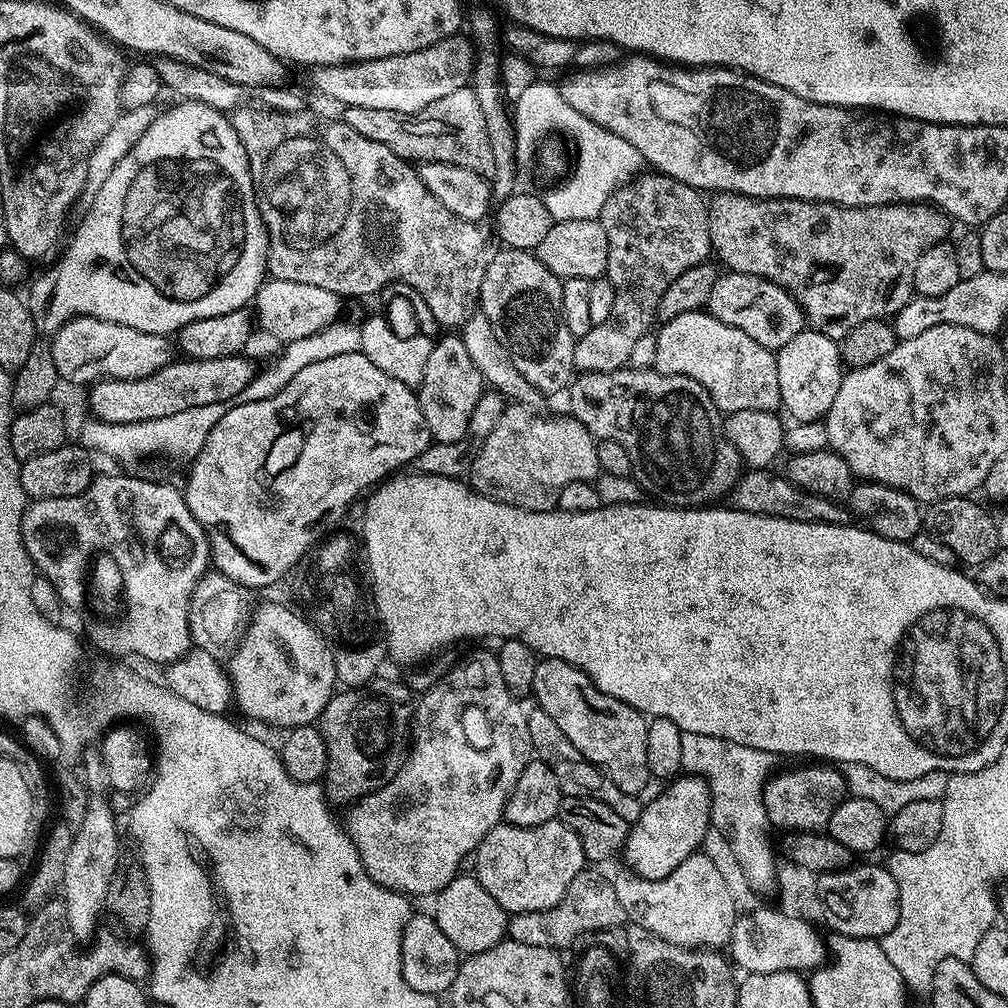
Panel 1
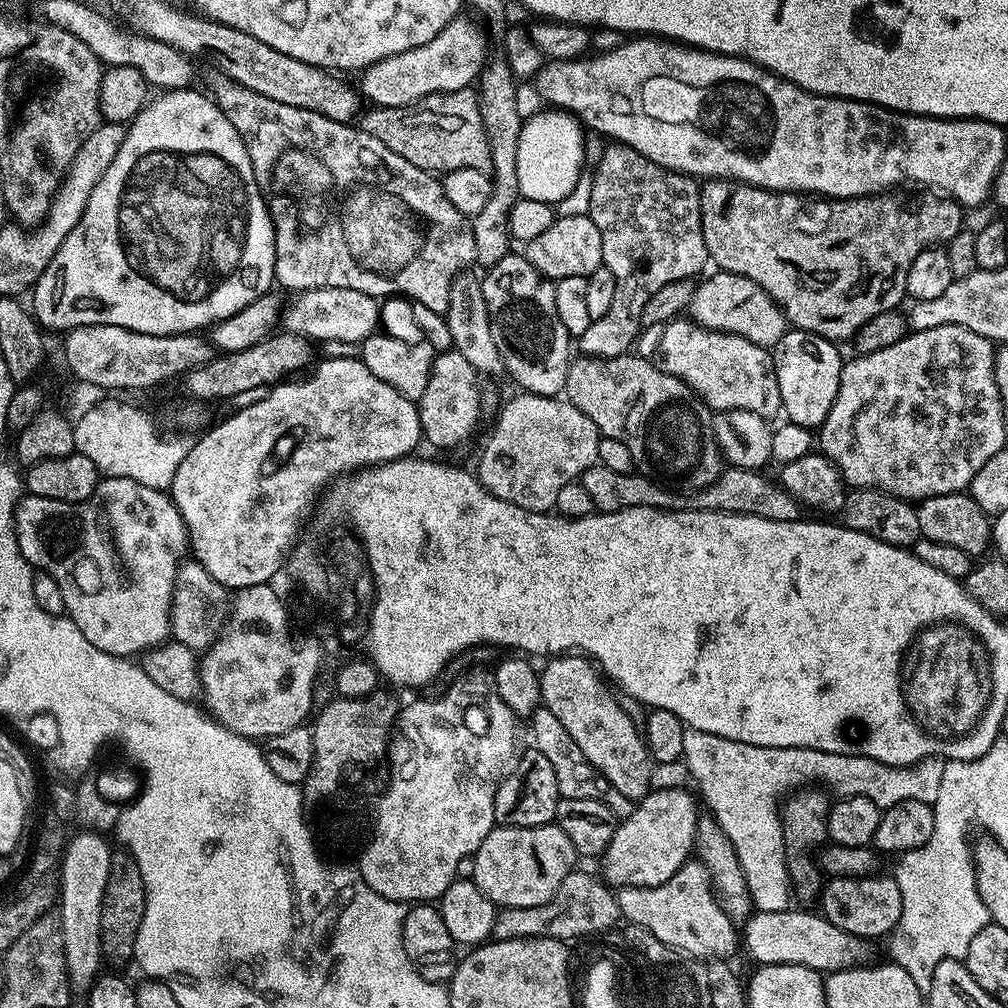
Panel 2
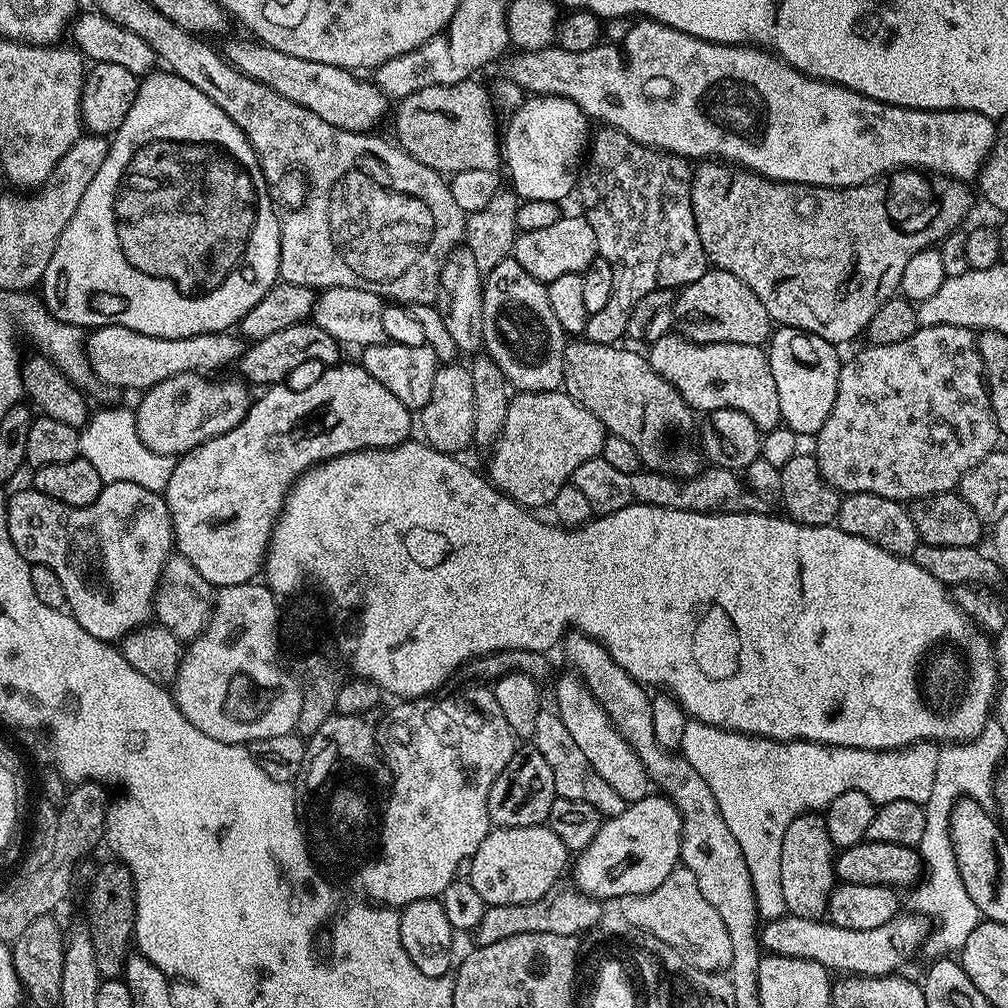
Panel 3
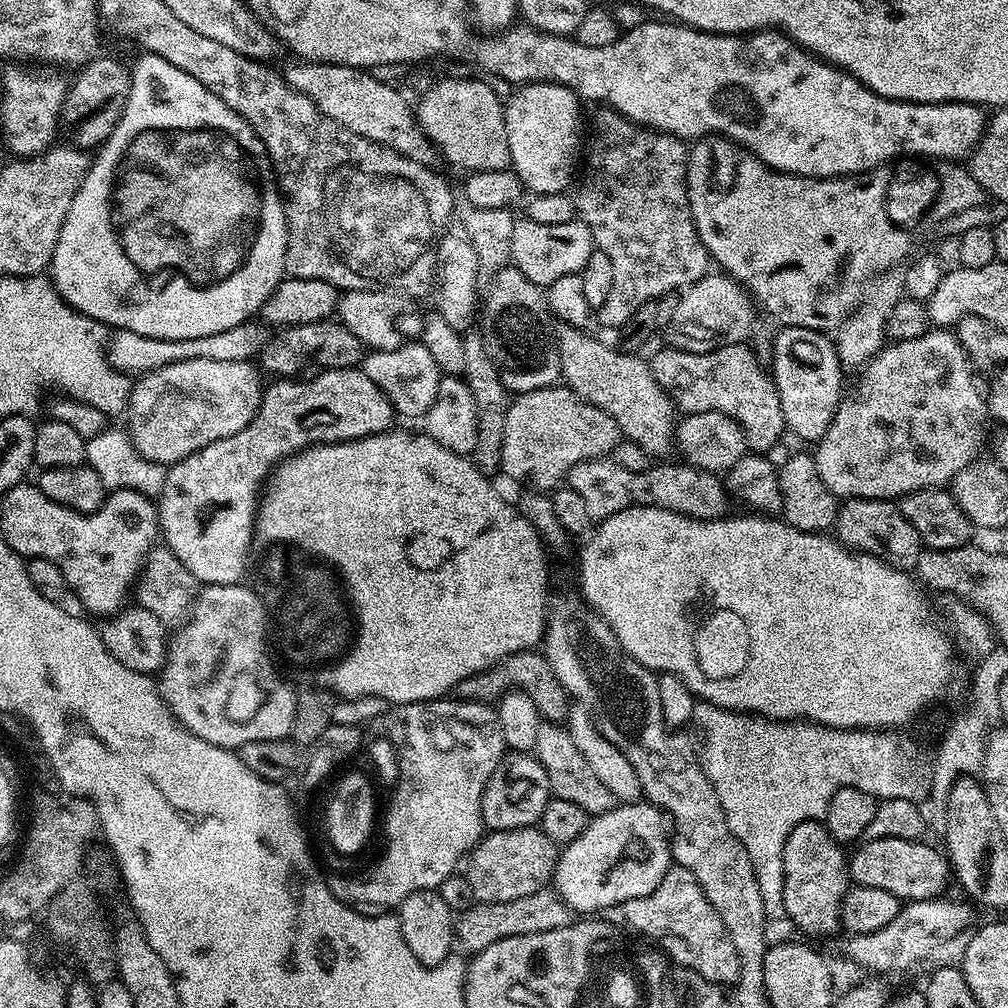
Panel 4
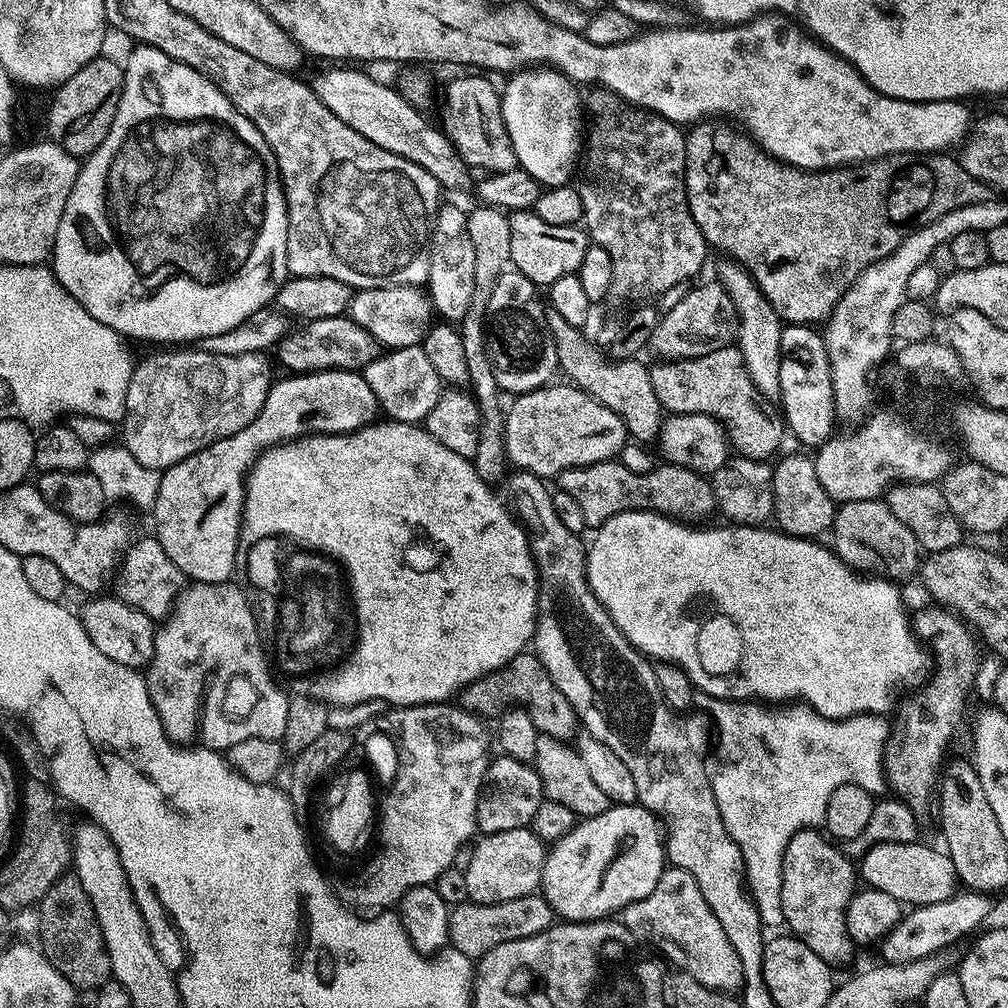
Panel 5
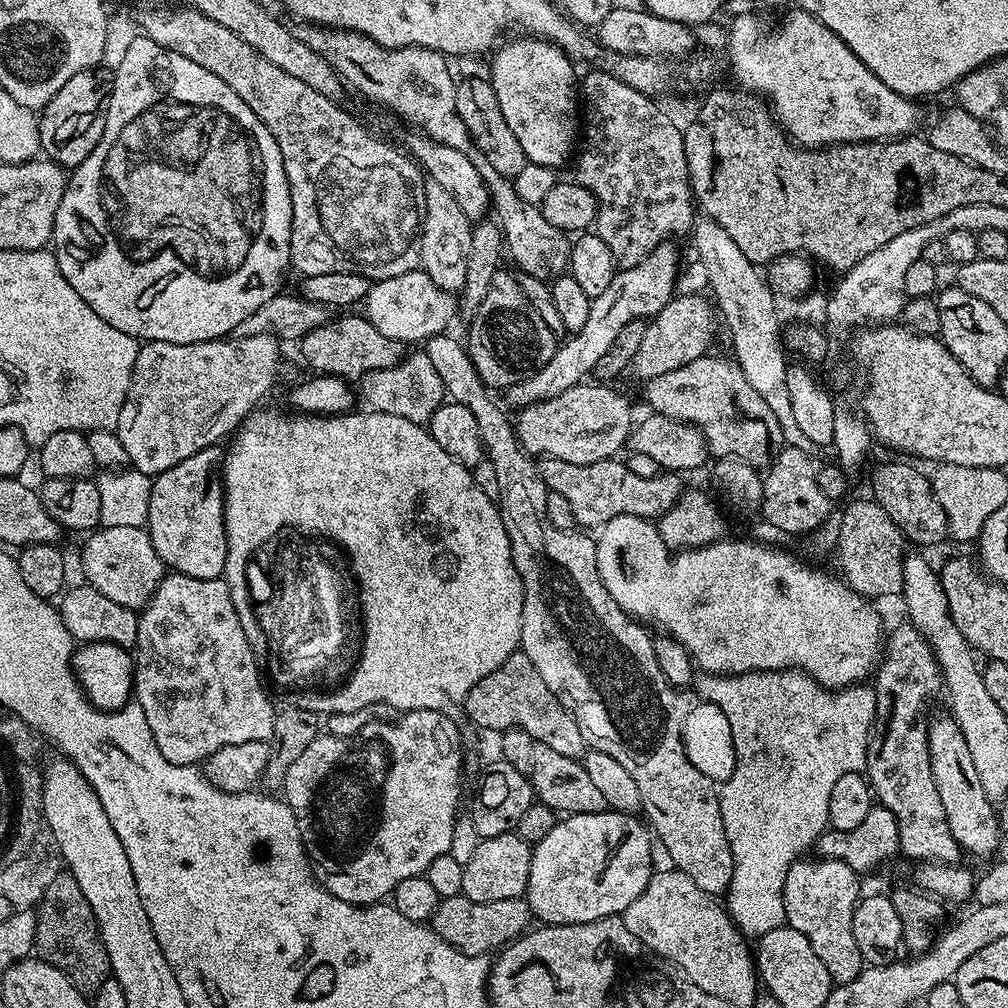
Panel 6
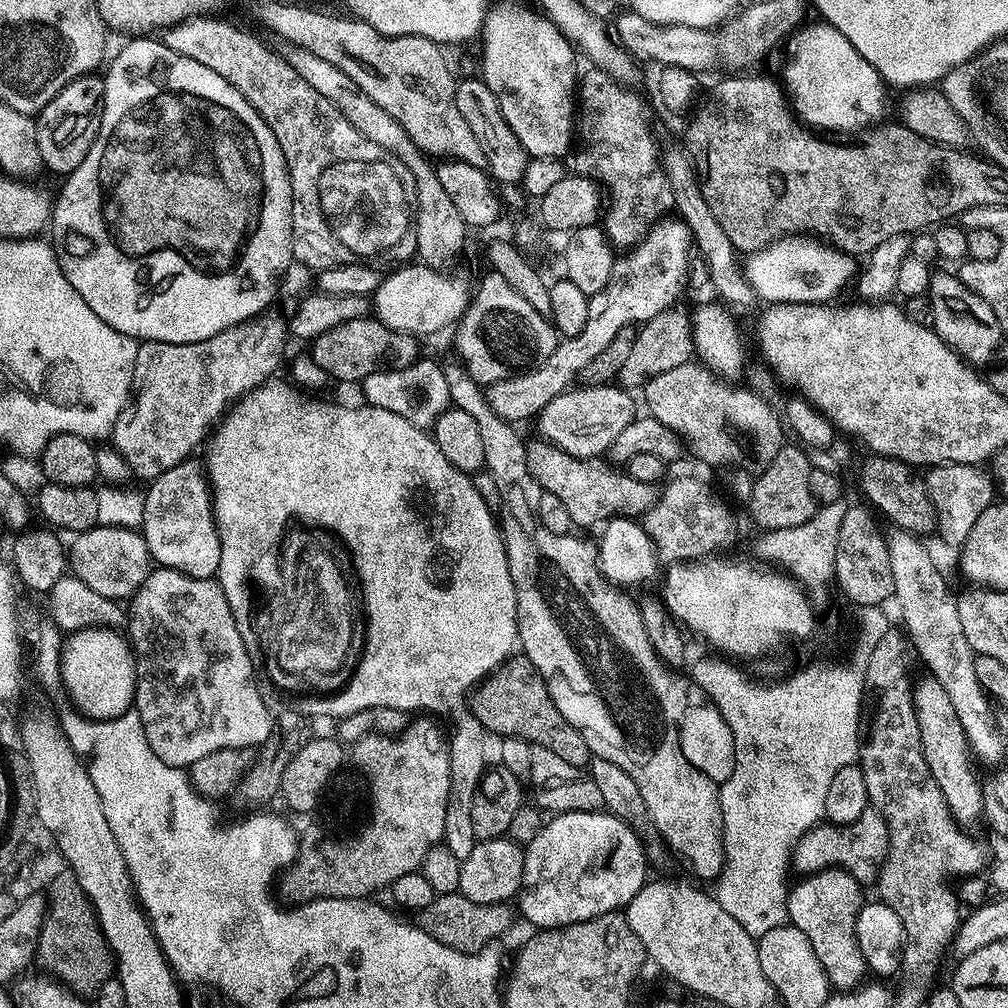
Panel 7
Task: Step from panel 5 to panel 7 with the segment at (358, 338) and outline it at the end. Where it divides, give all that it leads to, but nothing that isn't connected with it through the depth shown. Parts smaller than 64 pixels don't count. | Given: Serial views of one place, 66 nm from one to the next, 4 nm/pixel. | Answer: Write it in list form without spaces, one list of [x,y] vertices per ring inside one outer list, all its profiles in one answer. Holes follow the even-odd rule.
[[[365,318],[339,324],[334,326],[334,330],[326,330],[326,334],[311,341],[310,354],[333,381],[363,382],[367,376],[375,372],[402,370],[416,363],[421,355],[420,348],[416,344],[419,344],[417,337],[411,332],[399,332],[386,326],[381,320]]]

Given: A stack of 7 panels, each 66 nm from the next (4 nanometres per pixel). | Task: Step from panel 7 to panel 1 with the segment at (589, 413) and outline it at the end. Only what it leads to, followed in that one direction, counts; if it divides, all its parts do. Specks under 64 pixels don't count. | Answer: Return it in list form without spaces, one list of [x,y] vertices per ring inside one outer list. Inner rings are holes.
[[[519,406],[505,407],[502,418],[498,418],[498,426],[490,430],[490,434],[475,449],[470,469],[470,484],[476,491],[492,500],[509,504],[515,508],[525,508],[527,512],[547,512],[556,508],[558,494],[562,486],[570,486],[570,482],[583,480],[595,481],[601,475],[597,441],[588,433],[586,426],[571,415],[556,416],[547,420],[544,414],[537,414]]]

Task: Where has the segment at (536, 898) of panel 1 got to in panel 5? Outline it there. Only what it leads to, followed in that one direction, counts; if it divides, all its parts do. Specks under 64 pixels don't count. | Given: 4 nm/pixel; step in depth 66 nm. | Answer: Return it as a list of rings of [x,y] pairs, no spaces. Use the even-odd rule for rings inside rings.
[[[531,827],[481,835],[472,844],[472,848],[470,866],[464,871],[467,899],[471,903],[510,902],[510,898],[530,896],[540,888],[540,879],[544,873],[546,844],[545,841],[537,838]]]

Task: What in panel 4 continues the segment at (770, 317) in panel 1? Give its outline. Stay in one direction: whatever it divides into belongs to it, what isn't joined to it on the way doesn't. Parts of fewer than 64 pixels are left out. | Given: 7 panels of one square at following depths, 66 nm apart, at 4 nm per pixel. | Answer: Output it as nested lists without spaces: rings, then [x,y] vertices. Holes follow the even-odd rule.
[[[709,274],[679,293],[680,301],[662,336],[671,347],[683,352],[713,352],[731,344],[743,344],[752,332],[756,316],[749,295],[731,276]]]

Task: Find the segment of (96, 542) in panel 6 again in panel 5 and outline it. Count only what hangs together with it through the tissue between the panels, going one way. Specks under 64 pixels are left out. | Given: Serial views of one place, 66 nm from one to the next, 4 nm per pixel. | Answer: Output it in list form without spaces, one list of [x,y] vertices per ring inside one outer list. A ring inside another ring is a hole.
[[[148,534],[131,544],[132,541],[127,545],[114,572],[114,578],[116,574],[115,599],[126,602],[132,608],[142,610],[153,622],[163,621],[171,611],[176,597],[185,587],[186,578],[178,570],[178,566],[174,566],[174,562],[170,562],[170,557],[166,555],[166,550],[162,550],[155,535]]]

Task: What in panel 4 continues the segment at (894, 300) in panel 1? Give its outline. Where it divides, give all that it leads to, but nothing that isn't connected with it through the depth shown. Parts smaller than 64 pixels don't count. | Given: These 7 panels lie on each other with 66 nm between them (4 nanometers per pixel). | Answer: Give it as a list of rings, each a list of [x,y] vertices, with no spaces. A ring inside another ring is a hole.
[[[705,135],[697,139],[688,150],[688,201],[692,211],[692,221],[698,230],[698,238],[706,246],[709,257],[721,264],[723,271],[738,281],[754,297],[755,303],[765,308],[781,325],[789,328],[813,328],[815,332],[831,333],[843,323],[848,315],[852,295],[859,293],[881,272],[895,269],[896,263],[912,248],[912,231],[923,220],[947,221],[962,210],[981,207],[985,203],[986,193],[963,163],[931,158],[901,158],[895,162],[880,164],[869,172],[857,172],[854,176],[795,176],[789,172],[780,172],[764,164],[751,152],[735,145],[724,136]]]

